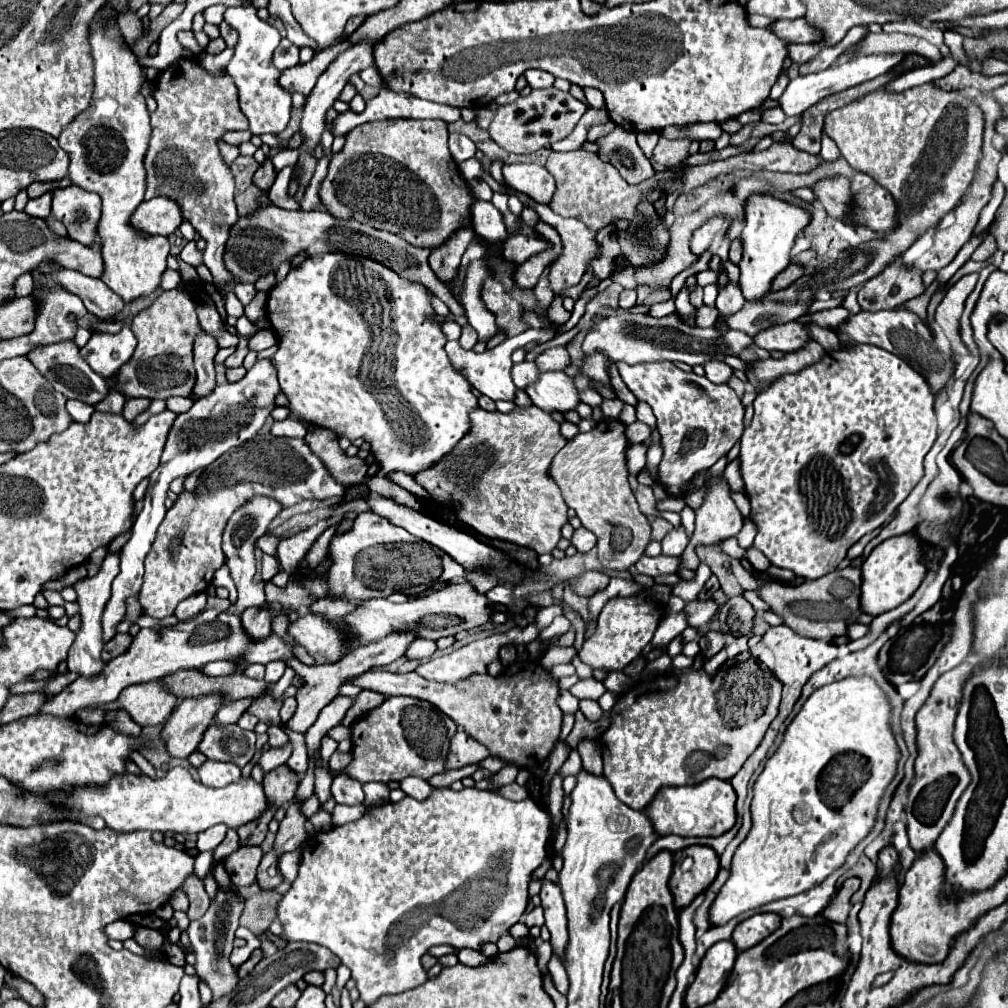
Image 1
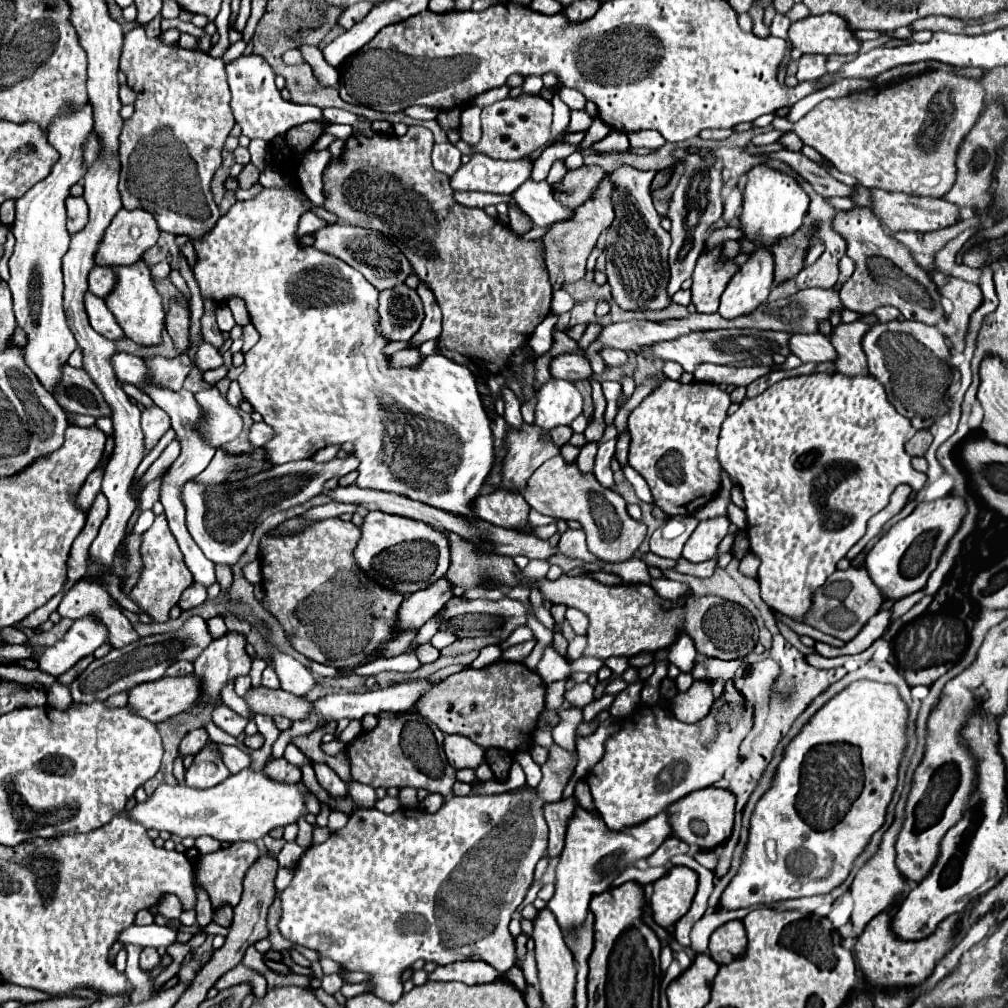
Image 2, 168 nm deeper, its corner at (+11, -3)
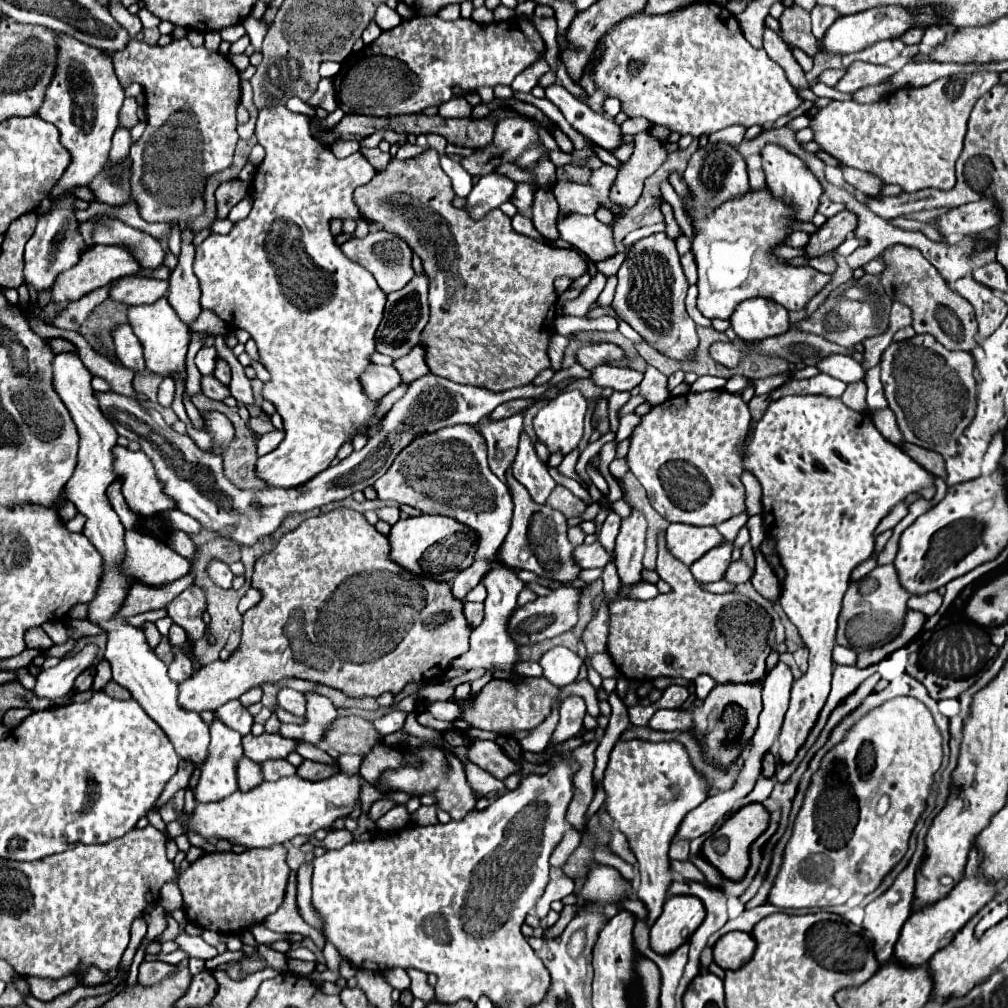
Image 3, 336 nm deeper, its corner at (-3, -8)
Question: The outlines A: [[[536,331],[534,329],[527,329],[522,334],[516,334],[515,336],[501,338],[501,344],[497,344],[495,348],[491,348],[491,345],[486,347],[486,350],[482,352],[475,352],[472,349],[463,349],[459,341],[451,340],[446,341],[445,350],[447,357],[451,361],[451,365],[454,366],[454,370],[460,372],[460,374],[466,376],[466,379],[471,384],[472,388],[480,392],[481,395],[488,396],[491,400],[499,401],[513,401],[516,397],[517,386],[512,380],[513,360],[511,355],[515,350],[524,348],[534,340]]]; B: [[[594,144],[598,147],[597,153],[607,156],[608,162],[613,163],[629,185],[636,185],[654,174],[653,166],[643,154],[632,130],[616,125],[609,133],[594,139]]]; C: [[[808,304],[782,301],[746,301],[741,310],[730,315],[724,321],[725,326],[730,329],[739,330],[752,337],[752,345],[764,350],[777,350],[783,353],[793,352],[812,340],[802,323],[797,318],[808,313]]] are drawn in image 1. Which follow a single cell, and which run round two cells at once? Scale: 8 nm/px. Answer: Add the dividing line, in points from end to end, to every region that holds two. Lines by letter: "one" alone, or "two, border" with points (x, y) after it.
A: one
B: one
C: two, border (796, 321), (792, 320), (771, 325), (768, 328), (761, 329), (752, 337)

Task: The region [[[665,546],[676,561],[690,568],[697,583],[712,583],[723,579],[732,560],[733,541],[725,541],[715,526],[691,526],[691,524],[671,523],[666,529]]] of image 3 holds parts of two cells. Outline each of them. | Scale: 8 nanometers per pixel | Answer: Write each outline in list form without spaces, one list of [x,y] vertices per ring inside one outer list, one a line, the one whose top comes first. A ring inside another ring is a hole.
[[[671,523],[666,529],[665,546],[676,561],[691,566],[711,550],[713,546],[725,542],[715,526],[691,526],[691,524]]]
[[[725,541],[706,551],[703,557],[689,566],[690,573],[697,583],[712,583],[723,579],[732,560],[733,541]]]

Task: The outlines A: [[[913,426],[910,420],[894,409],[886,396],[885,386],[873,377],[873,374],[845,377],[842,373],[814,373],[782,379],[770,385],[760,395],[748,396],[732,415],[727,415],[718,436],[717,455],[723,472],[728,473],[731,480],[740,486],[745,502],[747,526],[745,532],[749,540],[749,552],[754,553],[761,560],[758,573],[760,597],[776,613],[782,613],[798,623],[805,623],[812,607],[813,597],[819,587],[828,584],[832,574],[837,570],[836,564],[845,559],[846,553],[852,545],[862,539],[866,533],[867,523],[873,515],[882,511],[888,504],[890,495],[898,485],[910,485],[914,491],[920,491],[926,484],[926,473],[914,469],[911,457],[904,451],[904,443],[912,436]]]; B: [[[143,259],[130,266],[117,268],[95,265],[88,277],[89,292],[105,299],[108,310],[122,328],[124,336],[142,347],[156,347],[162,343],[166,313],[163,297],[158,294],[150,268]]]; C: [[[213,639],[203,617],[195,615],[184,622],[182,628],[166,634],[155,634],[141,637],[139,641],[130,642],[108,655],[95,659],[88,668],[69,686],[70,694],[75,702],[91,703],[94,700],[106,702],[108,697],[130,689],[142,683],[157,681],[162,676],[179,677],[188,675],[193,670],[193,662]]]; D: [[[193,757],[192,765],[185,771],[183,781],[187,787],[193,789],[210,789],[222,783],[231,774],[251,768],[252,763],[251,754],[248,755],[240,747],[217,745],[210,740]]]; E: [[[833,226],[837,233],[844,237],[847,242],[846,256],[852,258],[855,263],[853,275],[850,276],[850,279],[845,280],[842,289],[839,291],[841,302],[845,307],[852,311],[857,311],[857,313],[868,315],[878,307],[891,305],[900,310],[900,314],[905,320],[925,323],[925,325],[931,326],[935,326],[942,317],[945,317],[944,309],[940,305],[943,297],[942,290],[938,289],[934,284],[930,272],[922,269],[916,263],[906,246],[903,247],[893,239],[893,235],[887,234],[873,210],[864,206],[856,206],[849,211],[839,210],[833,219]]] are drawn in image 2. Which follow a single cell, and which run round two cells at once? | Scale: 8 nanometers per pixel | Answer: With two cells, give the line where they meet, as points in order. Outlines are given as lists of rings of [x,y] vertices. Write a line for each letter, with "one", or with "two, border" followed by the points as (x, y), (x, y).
A: one
B: two, border (113, 268), (115, 285), (105, 298)
C: two, border (192, 662), (185, 659), (175, 660), (165, 670), (164, 675)
D: two, border (218, 745), (221, 759), (230, 774)
E: one

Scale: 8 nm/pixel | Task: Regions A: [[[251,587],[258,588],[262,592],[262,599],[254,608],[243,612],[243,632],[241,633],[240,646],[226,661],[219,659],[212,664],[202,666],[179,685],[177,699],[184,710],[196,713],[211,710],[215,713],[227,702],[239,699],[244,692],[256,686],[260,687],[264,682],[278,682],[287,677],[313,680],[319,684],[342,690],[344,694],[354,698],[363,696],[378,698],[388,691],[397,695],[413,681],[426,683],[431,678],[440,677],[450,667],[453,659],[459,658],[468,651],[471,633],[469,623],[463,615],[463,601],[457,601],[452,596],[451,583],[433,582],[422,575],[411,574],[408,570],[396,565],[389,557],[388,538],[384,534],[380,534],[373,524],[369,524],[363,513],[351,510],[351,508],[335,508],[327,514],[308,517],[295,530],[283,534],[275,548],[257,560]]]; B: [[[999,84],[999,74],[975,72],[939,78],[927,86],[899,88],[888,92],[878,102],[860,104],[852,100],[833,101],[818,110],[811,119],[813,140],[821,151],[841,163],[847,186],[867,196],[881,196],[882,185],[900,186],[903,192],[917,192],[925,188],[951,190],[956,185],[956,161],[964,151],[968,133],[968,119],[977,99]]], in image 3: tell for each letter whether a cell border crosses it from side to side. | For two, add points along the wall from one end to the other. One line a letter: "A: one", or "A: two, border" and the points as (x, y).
A: one
B: two, border (841, 165), (844, 164), (856, 167), (864, 172), (869, 172), (875, 175), (883, 184)

